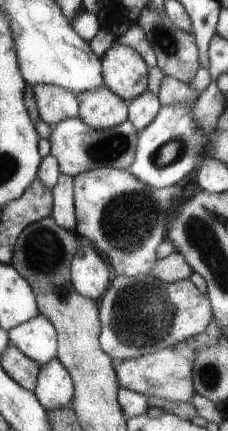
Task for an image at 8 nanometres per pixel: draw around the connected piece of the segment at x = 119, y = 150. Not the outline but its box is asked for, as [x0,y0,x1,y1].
[49,117,138,176]

